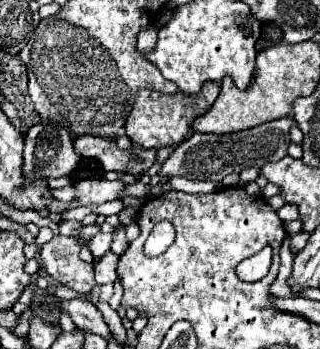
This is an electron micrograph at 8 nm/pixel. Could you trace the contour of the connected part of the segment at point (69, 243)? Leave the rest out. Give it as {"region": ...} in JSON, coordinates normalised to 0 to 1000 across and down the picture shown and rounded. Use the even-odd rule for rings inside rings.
{"region":[[[181,673],[144,702],[131,702],[125,759],[169,805],[253,840],[256,831],[284,831],[300,811],[294,811],[294,765],[256,754],[244,742],[244,725],[250,702],[231,679]]]}

